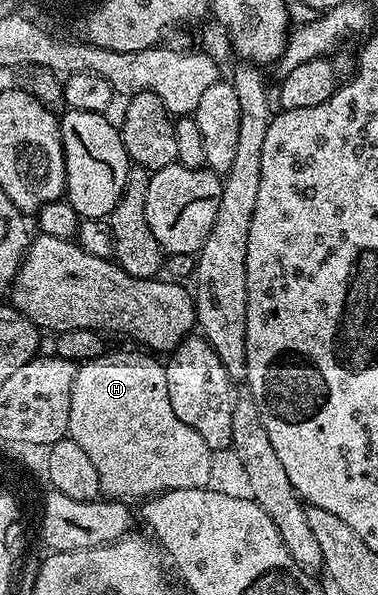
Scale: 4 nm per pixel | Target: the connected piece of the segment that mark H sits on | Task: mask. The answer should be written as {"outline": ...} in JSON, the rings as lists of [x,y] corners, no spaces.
{"outline":[[[109,356],[91,359],[77,367],[75,384],[71,388],[71,420],[68,437],[73,438],[87,452],[95,472],[99,472],[101,489],[113,500],[144,500],[168,490],[205,488],[213,474],[213,458],[207,440],[187,428],[171,408],[167,396],[165,367],[159,361],[137,358],[134,362],[112,362]]]}

